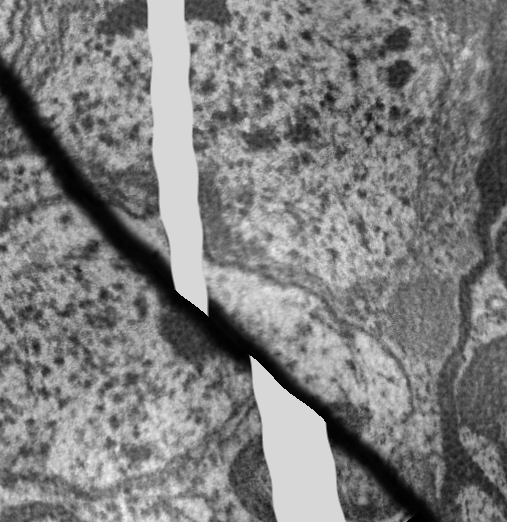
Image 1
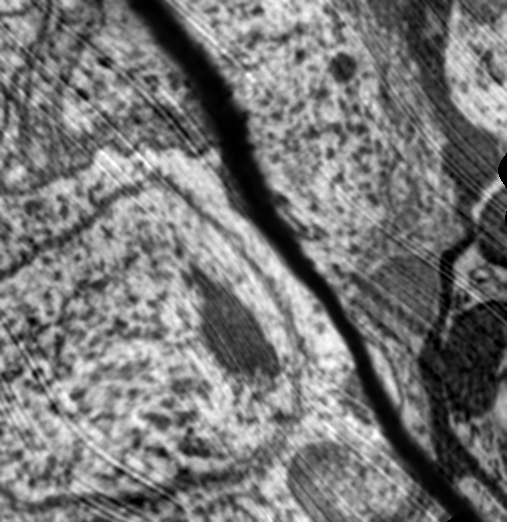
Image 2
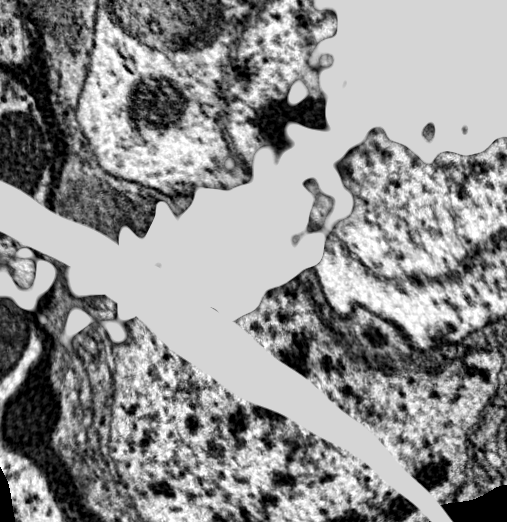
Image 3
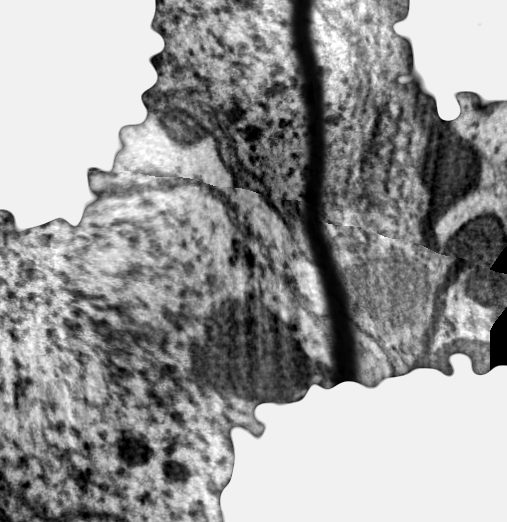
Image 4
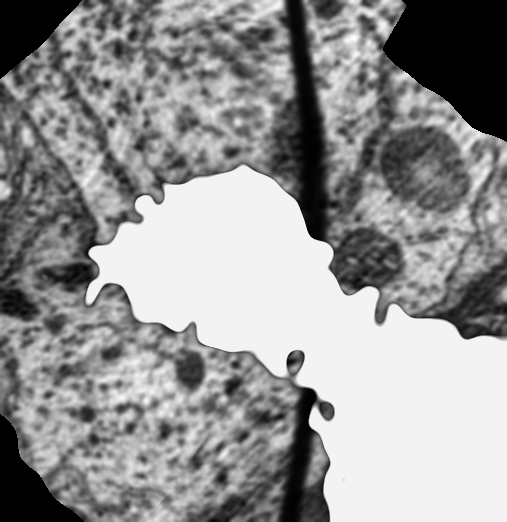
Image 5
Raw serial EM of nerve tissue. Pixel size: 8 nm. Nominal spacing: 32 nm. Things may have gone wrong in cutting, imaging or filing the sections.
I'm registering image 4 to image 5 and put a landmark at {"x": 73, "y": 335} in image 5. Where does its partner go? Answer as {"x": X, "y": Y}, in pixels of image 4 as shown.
{"x": 214, "y": 22}

